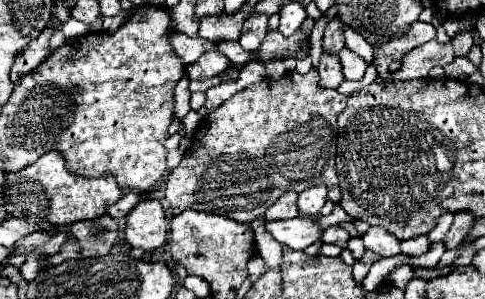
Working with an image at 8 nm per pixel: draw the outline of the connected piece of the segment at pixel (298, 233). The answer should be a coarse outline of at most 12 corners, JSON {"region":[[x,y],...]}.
{"region":[[316,218],[264,220],[276,242],[294,250],[322,238]]}

